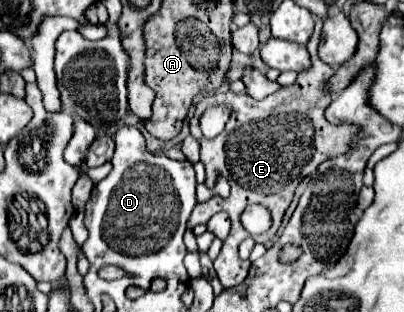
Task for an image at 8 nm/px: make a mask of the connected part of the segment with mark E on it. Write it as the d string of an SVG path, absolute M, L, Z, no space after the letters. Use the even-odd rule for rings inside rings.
M315 16L315 30L313 30L311 40L307 42L311 66L297 76L293 86L279 90L265 100L253 100L249 94L233 94L233 92L205 96L197 104L195 116L191 118L191 134L195 138L199 138L199 142L201 142L201 158L203 158L205 172L207 172L205 184L209 188L213 188L217 172L221 172L231 184L231 196L227 200L215 196L207 202L199 202L193 208L191 218L187 222L187 228L193 230L197 224L209 222L209 218L217 212L229 214L231 230L227 240L223 242L221 254L213 262L217 276L219 276L225 290L241 284L245 280L245 276L248 275L251 266L248 260L241 260L237 256L239 244L245 238L249 238L249 234L245 232L240 222L243 208L249 202L263 202L263 204L269 206L269 210L273 214L273 226L263 236L257 236L261 242L269 242L271 238L275 238L275 234L281 226L283 214L293 200L297 184L305 176L313 174L315 166L319 166L323 160L327 160L331 156L331 150L339 150L339 154L345 154L349 150L353 136L357 134L355 126L349 126L349 124L333 126L323 116L327 104L331 102L331 96L327 96L323 92L323 84L329 80L329 76L335 72L335 68L323 64L317 56L321 26L323 26L323 18ZM217 104L229 106L231 118L229 118L229 122L225 124L225 130L219 136L215 136L213 140L205 140L203 134L201 134L201 128L199 128L199 118L203 116L203 112L207 108L217 106Z

